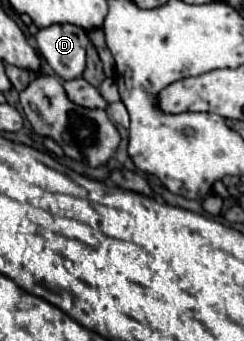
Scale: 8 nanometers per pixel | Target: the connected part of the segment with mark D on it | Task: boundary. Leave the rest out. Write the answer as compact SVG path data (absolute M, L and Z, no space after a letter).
M55 23L39 29L35 35L43 59L65 81L81 77L85 71L85 49L89 45L87 31L71 23Z

